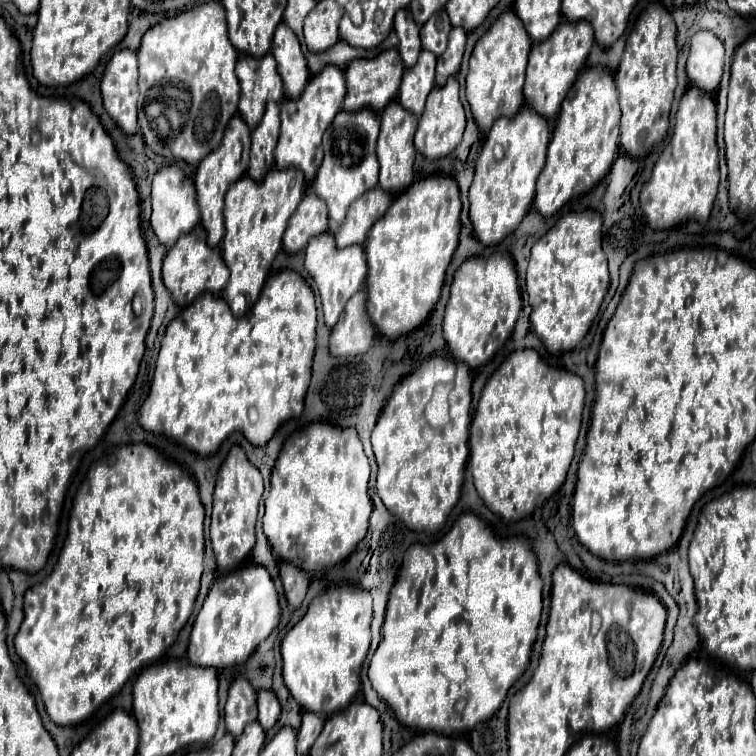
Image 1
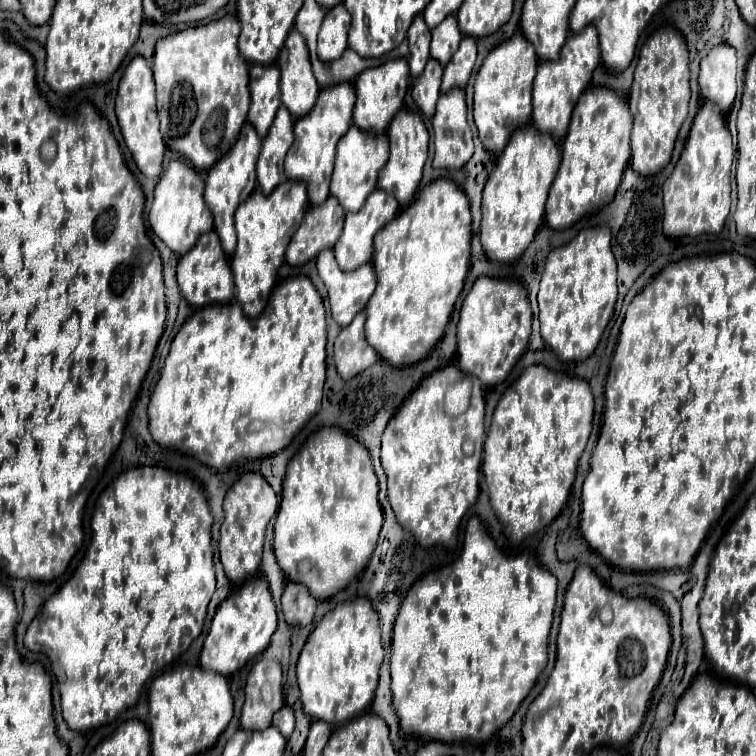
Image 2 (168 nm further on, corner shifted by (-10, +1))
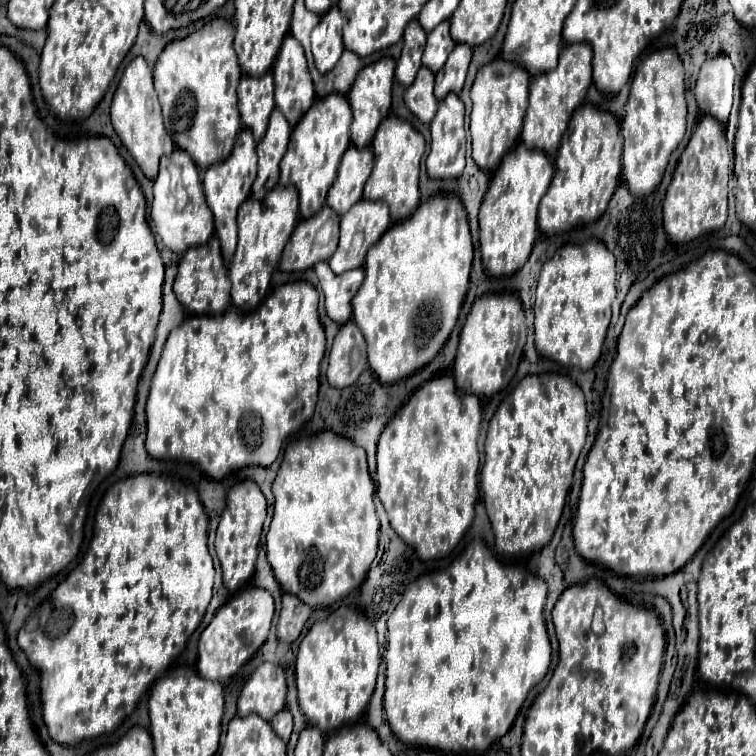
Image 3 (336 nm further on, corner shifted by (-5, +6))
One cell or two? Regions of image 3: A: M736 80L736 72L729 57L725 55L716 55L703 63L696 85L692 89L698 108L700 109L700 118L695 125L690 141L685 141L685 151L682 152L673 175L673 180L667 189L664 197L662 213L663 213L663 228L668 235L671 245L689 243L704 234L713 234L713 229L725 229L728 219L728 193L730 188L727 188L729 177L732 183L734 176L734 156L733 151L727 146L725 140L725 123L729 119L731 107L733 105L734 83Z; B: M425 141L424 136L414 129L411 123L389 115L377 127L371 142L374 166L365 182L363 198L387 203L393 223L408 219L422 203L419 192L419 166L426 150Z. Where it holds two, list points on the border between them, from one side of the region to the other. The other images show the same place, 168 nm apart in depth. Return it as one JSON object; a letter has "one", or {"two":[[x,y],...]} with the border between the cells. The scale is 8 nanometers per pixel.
{"A":{"two":[[701,115],[703,113],[710,114],[723,124]]},"B":"one"}

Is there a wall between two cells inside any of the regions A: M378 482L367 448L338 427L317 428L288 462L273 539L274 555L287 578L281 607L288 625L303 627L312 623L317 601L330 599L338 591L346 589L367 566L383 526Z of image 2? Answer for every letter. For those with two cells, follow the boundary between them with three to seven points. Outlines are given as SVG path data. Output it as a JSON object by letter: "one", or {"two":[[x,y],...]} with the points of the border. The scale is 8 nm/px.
{"A":{"two":[[287,581],[302,583],[317,600]]}}

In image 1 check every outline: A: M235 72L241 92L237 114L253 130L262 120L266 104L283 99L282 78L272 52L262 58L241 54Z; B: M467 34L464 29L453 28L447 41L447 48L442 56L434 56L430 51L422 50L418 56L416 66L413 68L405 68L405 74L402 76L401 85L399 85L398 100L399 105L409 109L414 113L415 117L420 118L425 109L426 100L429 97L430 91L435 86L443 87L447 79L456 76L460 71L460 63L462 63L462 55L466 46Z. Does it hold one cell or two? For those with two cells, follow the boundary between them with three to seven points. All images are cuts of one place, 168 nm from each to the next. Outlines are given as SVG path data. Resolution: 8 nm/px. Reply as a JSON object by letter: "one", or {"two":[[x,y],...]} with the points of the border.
{"A":"one","B":{"two":[[437,56],[434,70],[435,85]]}}

